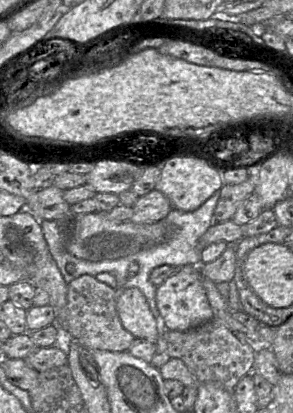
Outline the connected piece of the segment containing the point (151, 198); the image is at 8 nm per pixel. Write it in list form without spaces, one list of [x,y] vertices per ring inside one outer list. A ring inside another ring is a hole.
[[[156,189],[139,197],[132,208],[131,222],[136,224],[152,224],[163,220],[173,209],[164,194]]]

